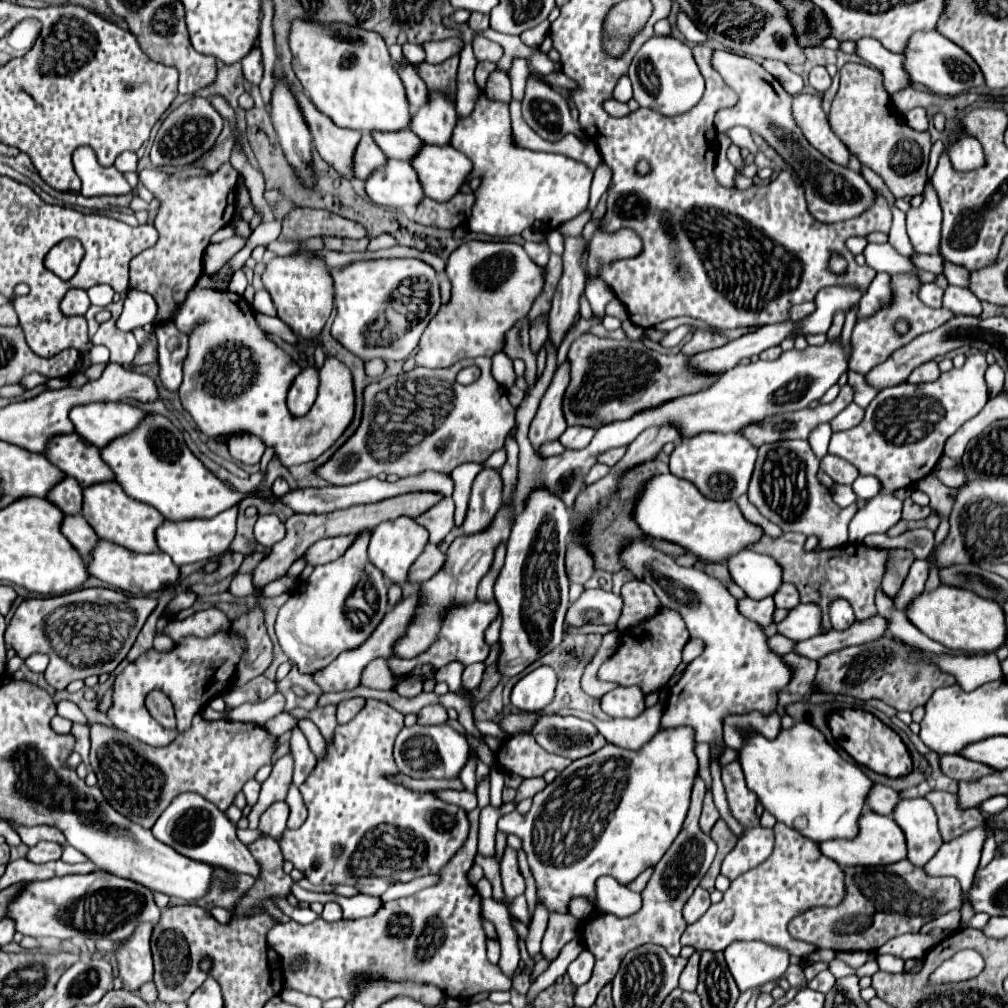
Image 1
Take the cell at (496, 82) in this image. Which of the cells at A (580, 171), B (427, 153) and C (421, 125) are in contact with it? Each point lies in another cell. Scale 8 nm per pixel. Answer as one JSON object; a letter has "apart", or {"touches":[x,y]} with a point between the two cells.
{"A":{"touches":[494,99]},"B":"apart","C":"apart"}

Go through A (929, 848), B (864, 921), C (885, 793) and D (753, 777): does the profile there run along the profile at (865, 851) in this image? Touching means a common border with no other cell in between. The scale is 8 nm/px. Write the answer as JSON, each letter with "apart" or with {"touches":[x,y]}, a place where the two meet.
{"A":{"touches":[903,835]},"B":{"touches":[875,865]},"C":{"touches":[879,813]},"D":{"touches":[847,839]}}

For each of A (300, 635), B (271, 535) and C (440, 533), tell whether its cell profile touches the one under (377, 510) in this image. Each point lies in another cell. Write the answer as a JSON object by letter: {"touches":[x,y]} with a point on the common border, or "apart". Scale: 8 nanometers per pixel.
{"A":{"touches":[362,529]},"B":{"touches":[283,536]},"C":{"touches":[430,507]}}

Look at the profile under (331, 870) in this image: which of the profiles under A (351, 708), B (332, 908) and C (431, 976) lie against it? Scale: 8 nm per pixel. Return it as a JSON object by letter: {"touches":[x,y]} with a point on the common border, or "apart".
{"A":{"touches":[355,716]},"B":"apart","C":{"touches":[462,845]}}

